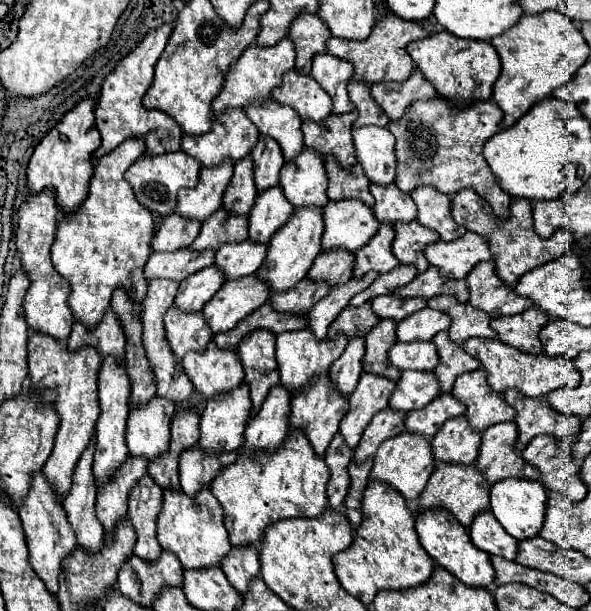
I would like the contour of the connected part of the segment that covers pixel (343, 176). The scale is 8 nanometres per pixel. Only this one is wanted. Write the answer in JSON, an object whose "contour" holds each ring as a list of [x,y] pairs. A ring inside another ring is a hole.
{"contour":[[[327,155],[325,167],[327,167],[327,177],[329,177],[327,195],[331,201],[353,197],[353,199],[361,199],[367,205],[373,205],[373,195],[369,191],[371,181],[367,179],[359,163],[355,163],[351,169],[343,169],[333,155]]]}

